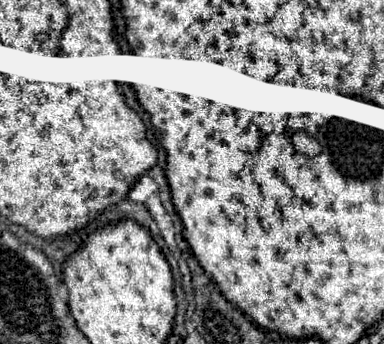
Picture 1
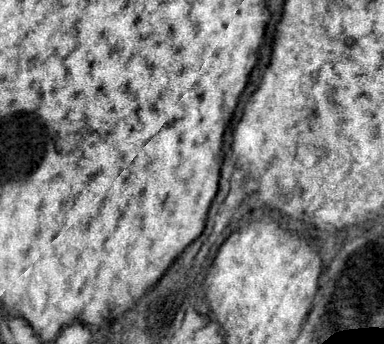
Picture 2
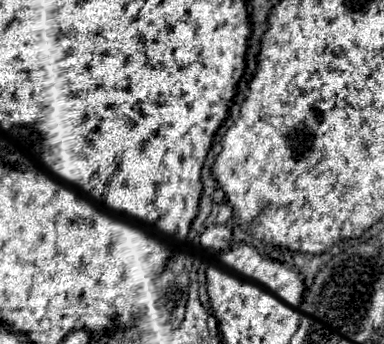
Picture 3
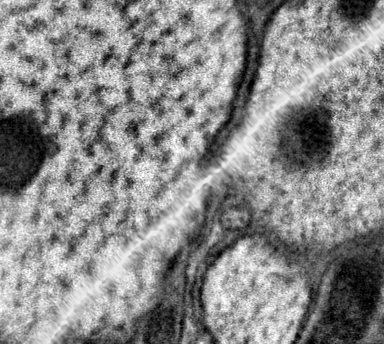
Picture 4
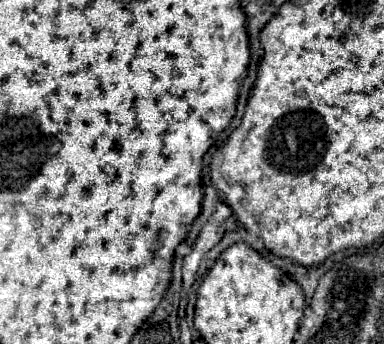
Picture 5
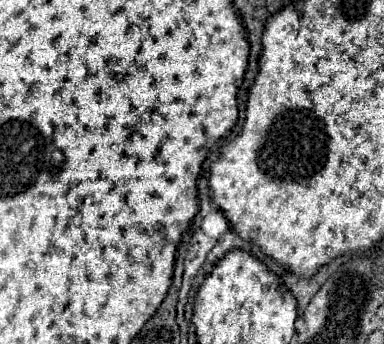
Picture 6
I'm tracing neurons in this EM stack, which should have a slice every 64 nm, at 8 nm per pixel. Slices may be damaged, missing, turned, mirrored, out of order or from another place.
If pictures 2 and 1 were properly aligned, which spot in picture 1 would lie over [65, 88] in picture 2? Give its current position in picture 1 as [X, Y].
[314, 71]

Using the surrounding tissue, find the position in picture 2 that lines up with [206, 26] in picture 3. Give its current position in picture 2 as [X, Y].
[207, 29]

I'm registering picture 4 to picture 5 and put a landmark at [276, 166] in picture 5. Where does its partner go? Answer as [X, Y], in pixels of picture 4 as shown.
[281, 162]

